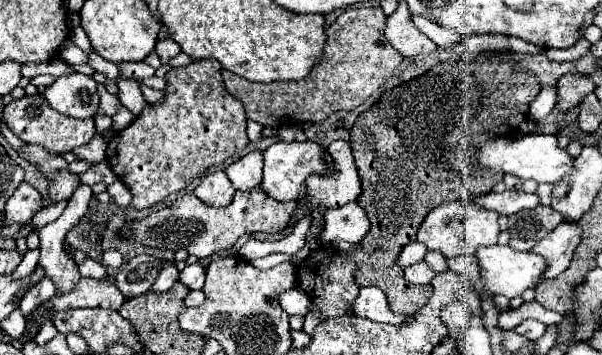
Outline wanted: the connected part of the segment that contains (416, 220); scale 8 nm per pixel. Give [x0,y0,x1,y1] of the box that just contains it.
[349,53,541,315]

